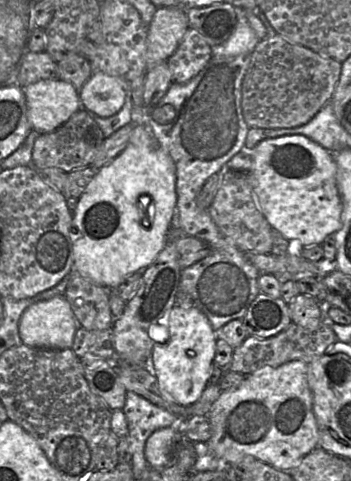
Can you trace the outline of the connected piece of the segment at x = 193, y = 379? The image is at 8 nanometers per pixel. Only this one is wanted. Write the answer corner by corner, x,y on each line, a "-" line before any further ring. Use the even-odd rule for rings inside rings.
174,306
164,319
162,326
167,327
169,337
164,343
156,342
152,350
152,369
157,378
162,396
170,403
189,407
199,401
209,383
211,367
216,354
216,332
212,329
207,317
195,306
182,308

